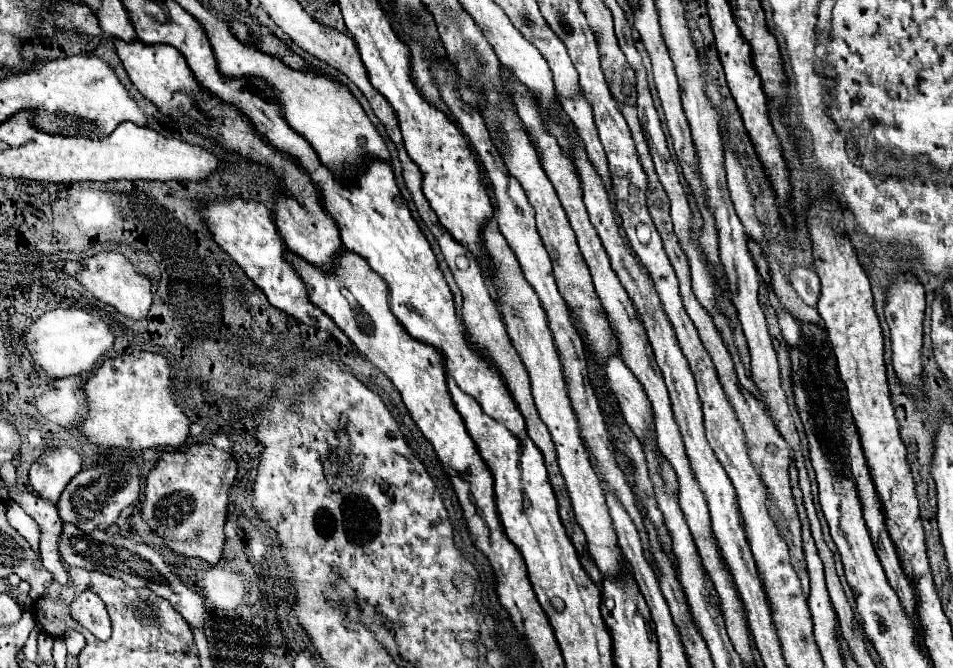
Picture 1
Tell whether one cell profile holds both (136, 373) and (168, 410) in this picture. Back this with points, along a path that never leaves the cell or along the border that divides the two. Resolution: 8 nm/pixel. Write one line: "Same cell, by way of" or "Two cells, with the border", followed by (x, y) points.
Same cell, by way of (159, 387)

